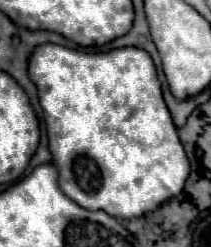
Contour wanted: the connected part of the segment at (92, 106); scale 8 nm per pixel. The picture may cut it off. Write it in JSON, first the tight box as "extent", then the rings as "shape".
{"extent":[29,44,189,218],"shape":[[[43,44],[43,46],[37,46],[37,50],[33,50],[33,54],[29,58],[29,78],[35,82],[37,92],[39,92],[39,104],[43,108],[47,134],[49,134],[49,150],[53,154],[53,164],[59,170],[59,186],[81,208],[103,210],[115,218],[137,218],[149,210],[155,210],[159,204],[177,196],[183,190],[185,180],[189,176],[189,160],[187,160],[187,152],[185,152],[185,148],[177,136],[173,118],[171,118],[171,114],[163,102],[161,82],[157,78],[155,64],[153,64],[149,52],[135,48],[135,46],[115,48],[109,52],[77,52],[77,50],[71,50],[67,46],[59,46],[59,44]]]}

